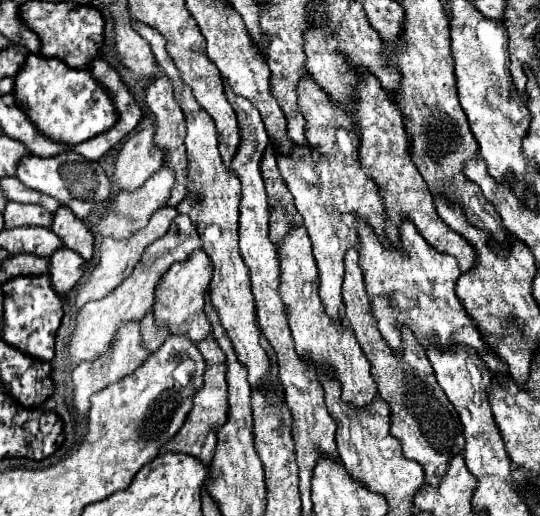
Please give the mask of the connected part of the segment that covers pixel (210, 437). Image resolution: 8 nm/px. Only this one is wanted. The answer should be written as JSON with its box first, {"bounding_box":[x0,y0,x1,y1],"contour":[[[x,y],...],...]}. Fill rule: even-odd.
{"bounding_box":[160,336,228,464],"contour":[[[208,336],[208,340],[202,340],[200,344],[196,344],[200,354],[206,360],[206,372],[204,372],[204,384],[202,388],[196,392],[194,396],[194,408],[190,410],[184,426],[178,430],[178,434],[160,450],[160,454],[166,452],[182,452],[182,454],[190,454],[194,458],[198,458],[202,464],[210,464],[212,460],[212,452],[216,446],[216,430],[224,424],[224,420],[228,418],[228,400],[226,400],[226,356],[220,350],[220,346],[216,344],[214,336]]]}

